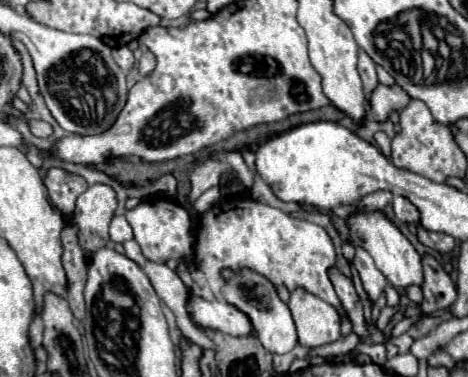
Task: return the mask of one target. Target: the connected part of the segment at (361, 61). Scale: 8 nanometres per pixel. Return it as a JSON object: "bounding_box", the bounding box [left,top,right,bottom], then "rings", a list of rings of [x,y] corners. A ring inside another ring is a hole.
{"bounding_box":[358,49,378,113],"rings":[[[362,49],[358,51],[358,73],[360,73],[360,79],[364,83],[364,93],[366,93],[366,113],[370,113],[370,97],[378,85],[378,79],[376,79],[374,61]]]}

